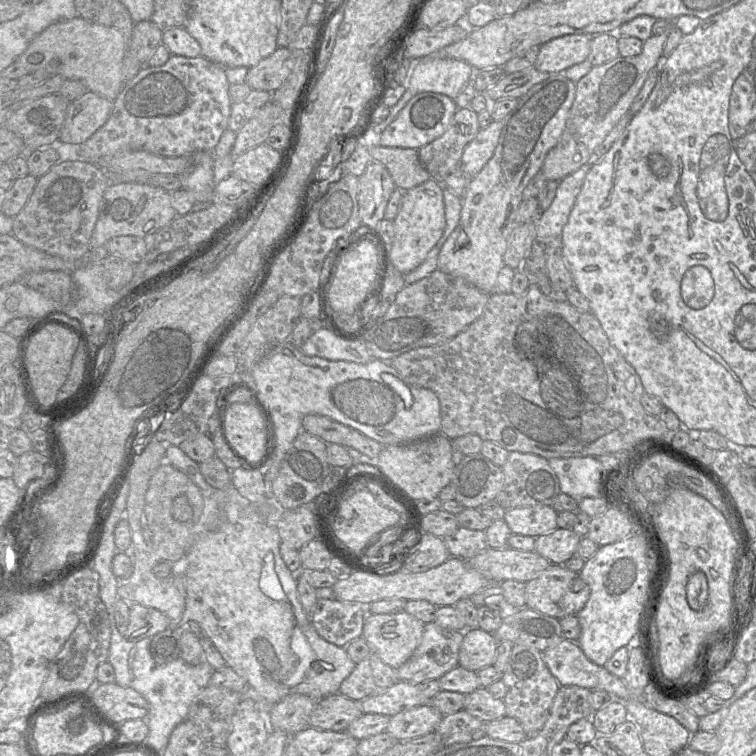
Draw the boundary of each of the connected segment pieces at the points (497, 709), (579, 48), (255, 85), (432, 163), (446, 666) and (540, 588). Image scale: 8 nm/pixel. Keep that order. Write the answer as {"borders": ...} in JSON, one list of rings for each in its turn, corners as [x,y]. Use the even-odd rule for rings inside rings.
{"borders":[[[[484,687],[466,695],[464,709],[486,723],[506,715],[503,699],[496,698]]],[[[569,34],[554,38],[539,47],[533,67],[541,72],[563,72],[587,60],[594,35]]],[[[278,47],[269,57],[249,69],[246,83],[252,90],[274,92],[279,89],[295,64],[295,53],[288,47]]],[[[470,107],[458,108],[449,128],[437,139],[418,150],[418,156],[430,177],[439,184],[460,167],[465,147],[480,127],[478,113]]],[[[434,621],[425,624],[420,644],[412,656],[397,669],[399,680],[411,684],[421,684],[439,679],[459,665],[459,650],[464,639],[464,631],[439,626]]],[[[551,564],[526,583],[526,607],[561,619],[577,614],[590,596],[590,588],[579,573]]]]}

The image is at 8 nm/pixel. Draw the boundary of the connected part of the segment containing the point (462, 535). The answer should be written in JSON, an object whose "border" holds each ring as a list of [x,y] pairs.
{"border":[[[459,527],[454,534],[442,539],[450,552],[450,557],[466,561],[488,547],[485,531],[465,527]]]}

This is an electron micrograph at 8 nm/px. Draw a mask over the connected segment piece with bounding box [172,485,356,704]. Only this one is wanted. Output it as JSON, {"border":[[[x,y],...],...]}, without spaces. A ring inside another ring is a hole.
{"border":[[[227,487],[226,489],[215,490],[211,492],[202,492],[204,497],[204,509],[202,515],[195,526],[196,535],[199,537],[194,541],[181,565],[172,565],[173,575],[185,576],[186,601],[183,614],[180,619],[172,620],[172,626],[190,629],[188,622],[193,620],[197,622],[205,631],[216,649],[226,661],[227,666],[232,668],[237,674],[246,679],[248,686],[252,689],[253,694],[264,699],[270,704],[275,704],[284,697],[292,694],[307,695],[313,700],[320,700],[327,695],[339,693],[340,685],[351,674],[356,663],[350,658],[345,647],[339,647],[333,643],[327,642],[314,629],[309,616],[305,613],[299,600],[297,591],[297,575],[292,573],[280,554],[281,538],[274,526],[269,526],[258,519],[258,509],[251,502],[243,498],[235,488]]]}

